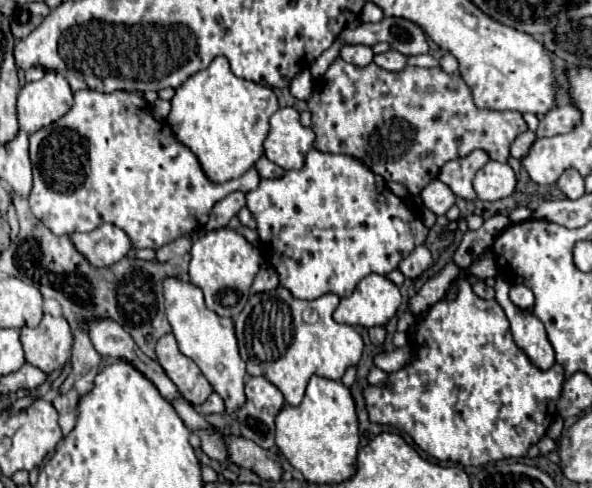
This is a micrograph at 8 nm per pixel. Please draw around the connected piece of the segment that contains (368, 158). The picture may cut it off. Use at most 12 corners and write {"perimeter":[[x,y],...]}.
{"perimeter":[[336,59],[314,81],[314,149],[410,195],[444,163],[506,163],[528,129],[460,73]]}

